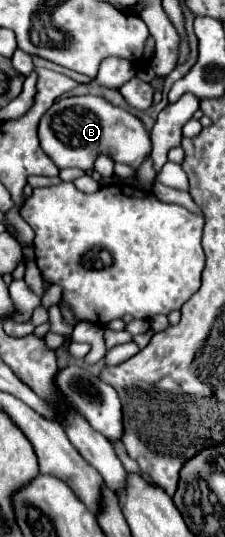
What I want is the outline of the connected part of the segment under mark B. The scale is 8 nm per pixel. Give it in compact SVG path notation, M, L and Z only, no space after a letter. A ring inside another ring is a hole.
M90 94L54 102L40 120L38 136L42 150L58 168L82 168L84 172L94 166L98 154L108 154L114 162L124 162L136 168L152 150L150 134L134 114Z

